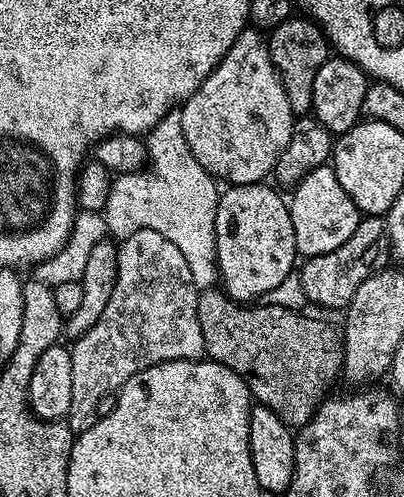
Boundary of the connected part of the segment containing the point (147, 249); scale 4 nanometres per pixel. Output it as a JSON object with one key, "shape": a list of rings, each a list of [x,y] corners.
{"shape":[[[140,228],[121,239],[112,300],[108,300],[108,308],[104,308],[100,320],[96,320],[96,324],[69,347],[72,356],[72,408],[68,425],[71,430],[81,432],[88,429],[99,413],[98,405],[102,398],[110,393],[111,397],[121,390],[129,378],[136,376],[136,372],[144,372],[144,368],[152,368],[161,362],[198,360],[205,355],[204,336],[198,319],[199,293],[200,287],[192,280],[192,272],[188,272],[188,263],[172,240],[160,236],[160,232],[152,232],[152,228]]]}

